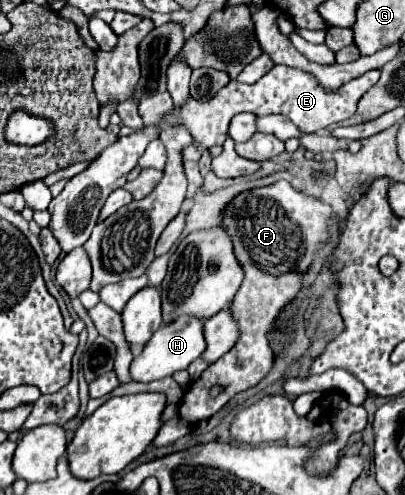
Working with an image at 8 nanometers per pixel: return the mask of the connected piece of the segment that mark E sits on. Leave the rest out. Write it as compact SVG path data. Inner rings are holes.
M276 65L260 81L256 81L252 85L230 81L216 97L212 97L208 101L196 101L190 97L188 103L182 109L174 109L166 117L166 121L174 123L174 125L176 123L184 125L184 129L188 129L192 137L196 137L196 141L200 143L202 149L208 149L212 145L222 145L228 137L228 125L230 125L232 117L242 111L254 113L258 117L274 115L274 113L286 115L304 133L316 133L334 123L350 119L356 113L356 105L358 105L360 97L378 81L378 77L380 77L380 71L368 71L362 77L348 81L348 85L342 85L340 89L330 91L330 89L324 89L320 85L320 81L316 81L316 77L308 71L292 69L286 65Z

